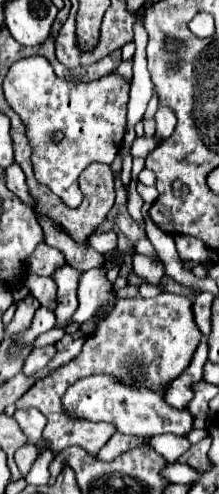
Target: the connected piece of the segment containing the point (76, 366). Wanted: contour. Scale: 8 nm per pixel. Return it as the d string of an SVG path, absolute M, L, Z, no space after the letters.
M164 292L150 300L140 296L118 300L108 318L98 324L92 338L86 338L82 352L74 360L40 378L16 402L16 408L38 408L48 418L42 438L48 440L54 454L68 446L80 446L90 454L98 454L100 448L114 436L116 426L108 422L88 422L84 418L70 416L62 406L62 396L68 386L92 374L110 374L126 386L148 388L158 396L164 396L168 384L188 368L200 338L202 332L194 324L192 300L188 296Z

